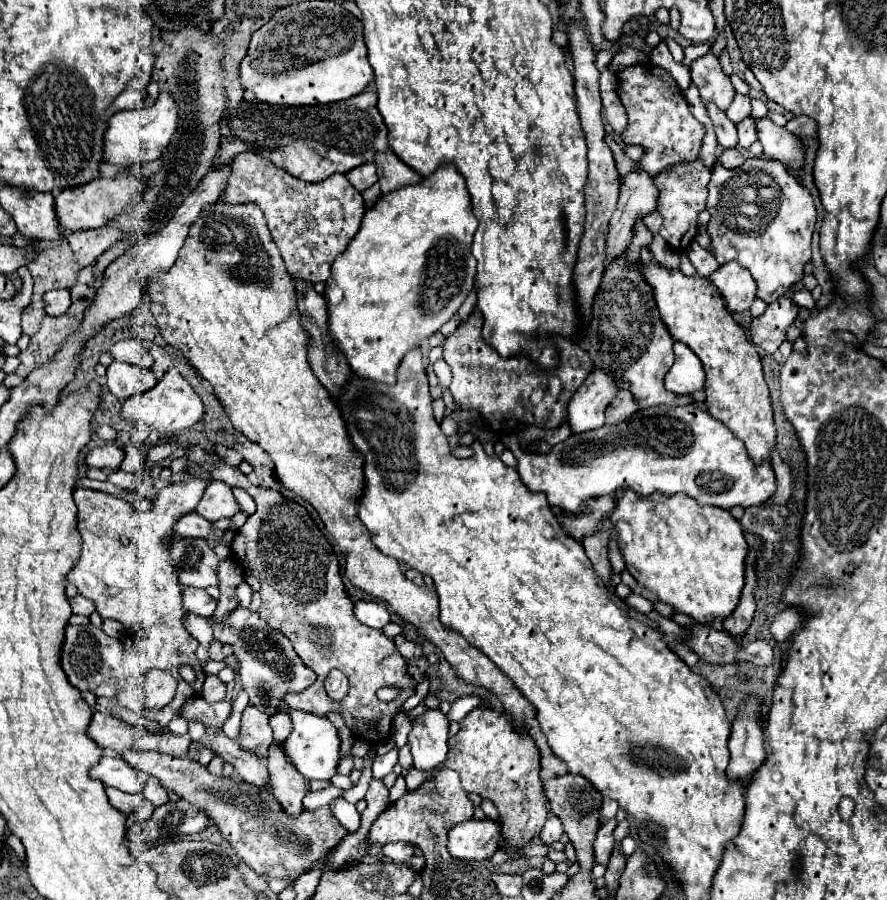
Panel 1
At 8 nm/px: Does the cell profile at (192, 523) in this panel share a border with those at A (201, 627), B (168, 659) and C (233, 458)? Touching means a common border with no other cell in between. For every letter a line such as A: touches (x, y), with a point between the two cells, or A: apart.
A: apart
B: touches (178, 518)
C: apart

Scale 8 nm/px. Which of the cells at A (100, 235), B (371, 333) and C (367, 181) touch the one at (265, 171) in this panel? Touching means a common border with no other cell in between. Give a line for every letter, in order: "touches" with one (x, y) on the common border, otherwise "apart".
A: apart
B: touches (346, 246)
C: touches (351, 184)

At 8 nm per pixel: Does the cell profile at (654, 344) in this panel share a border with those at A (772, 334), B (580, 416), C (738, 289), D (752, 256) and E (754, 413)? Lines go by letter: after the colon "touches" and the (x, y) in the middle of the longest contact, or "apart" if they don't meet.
A: apart
B: touches (607, 373)
C: apart
D: apart
E: touches (655, 303)

